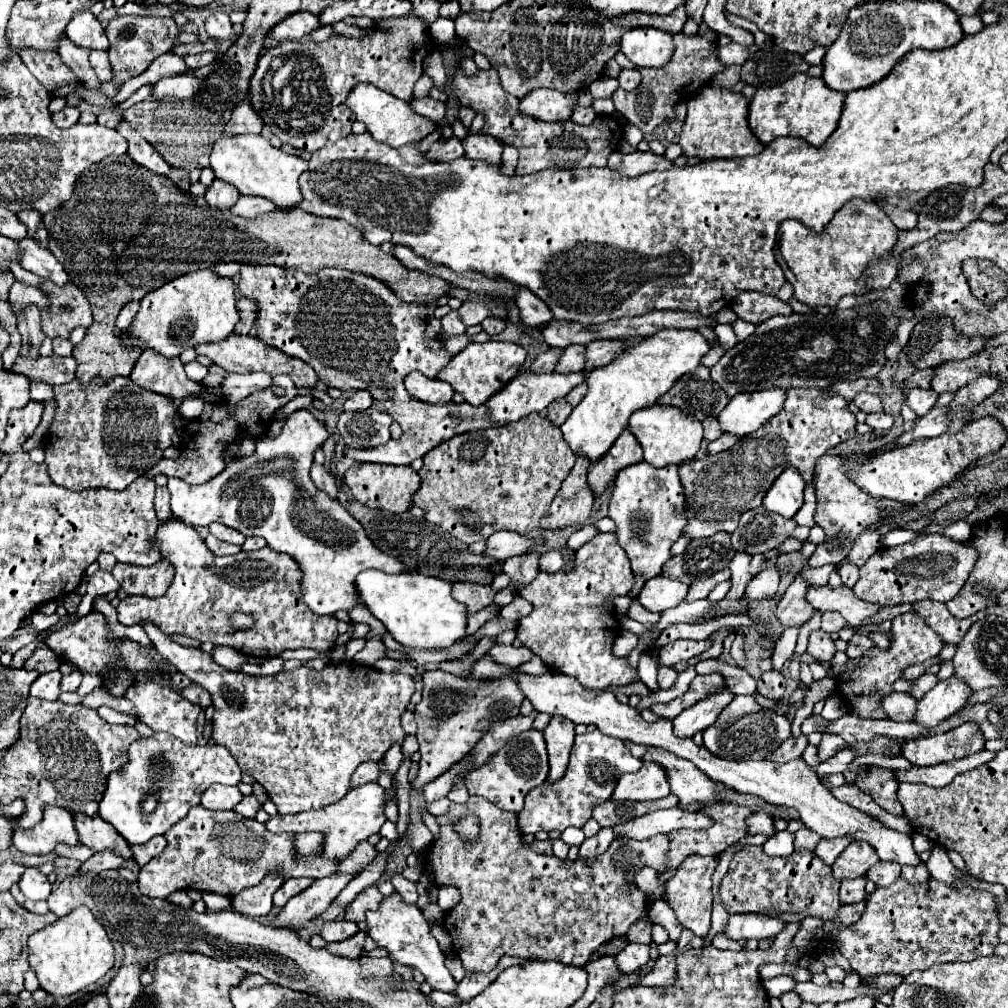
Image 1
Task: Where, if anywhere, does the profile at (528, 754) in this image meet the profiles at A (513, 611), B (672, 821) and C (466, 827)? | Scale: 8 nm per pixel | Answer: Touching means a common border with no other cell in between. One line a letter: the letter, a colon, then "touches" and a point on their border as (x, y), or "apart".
A: apart
B: touches (494, 803)
C: apart

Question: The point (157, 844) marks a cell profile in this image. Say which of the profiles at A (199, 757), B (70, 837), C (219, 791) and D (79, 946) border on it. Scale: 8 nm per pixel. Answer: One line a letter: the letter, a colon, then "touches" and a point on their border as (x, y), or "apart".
A: touches (147, 840)
B: apart
C: apart
D: apart

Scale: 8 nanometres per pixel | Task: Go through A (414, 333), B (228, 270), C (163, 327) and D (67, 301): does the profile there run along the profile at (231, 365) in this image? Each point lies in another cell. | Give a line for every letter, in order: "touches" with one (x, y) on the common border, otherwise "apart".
A: touches (288, 354)
B: apart
C: touches (214, 341)
D: apart

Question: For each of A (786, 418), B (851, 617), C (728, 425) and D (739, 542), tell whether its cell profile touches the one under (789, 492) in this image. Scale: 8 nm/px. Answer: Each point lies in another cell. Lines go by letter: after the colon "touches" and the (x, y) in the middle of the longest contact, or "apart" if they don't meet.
A: touches (779, 474)
B: apart
C: apart
D: touches (776, 512)

